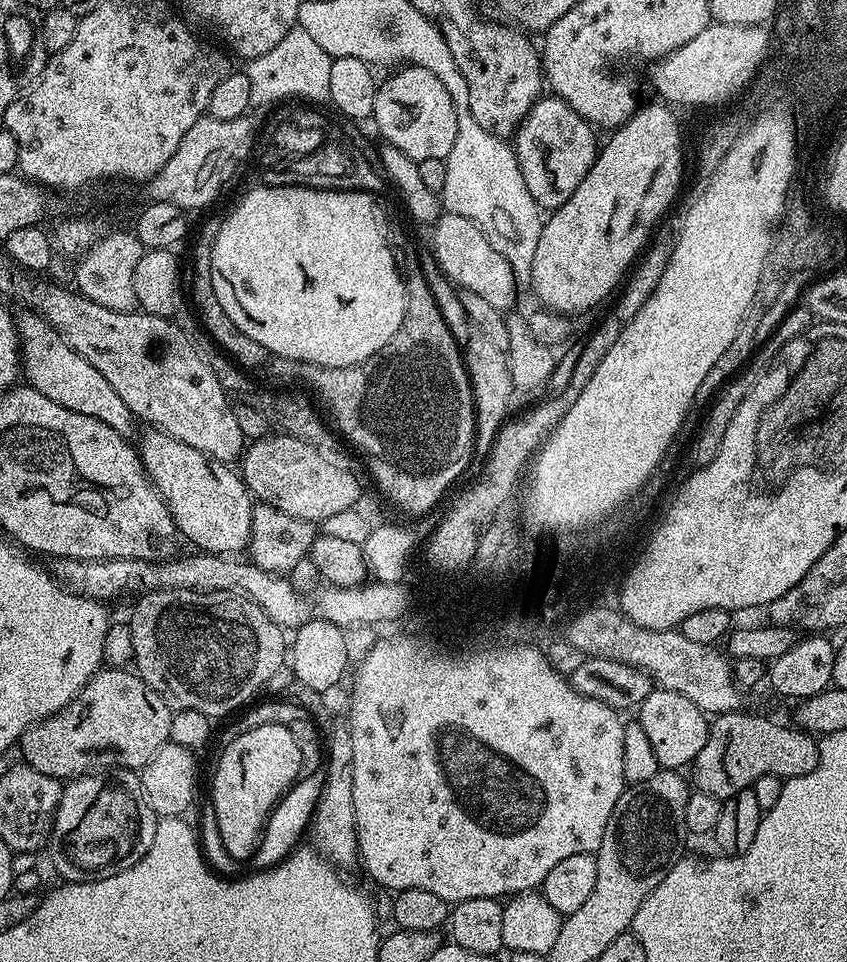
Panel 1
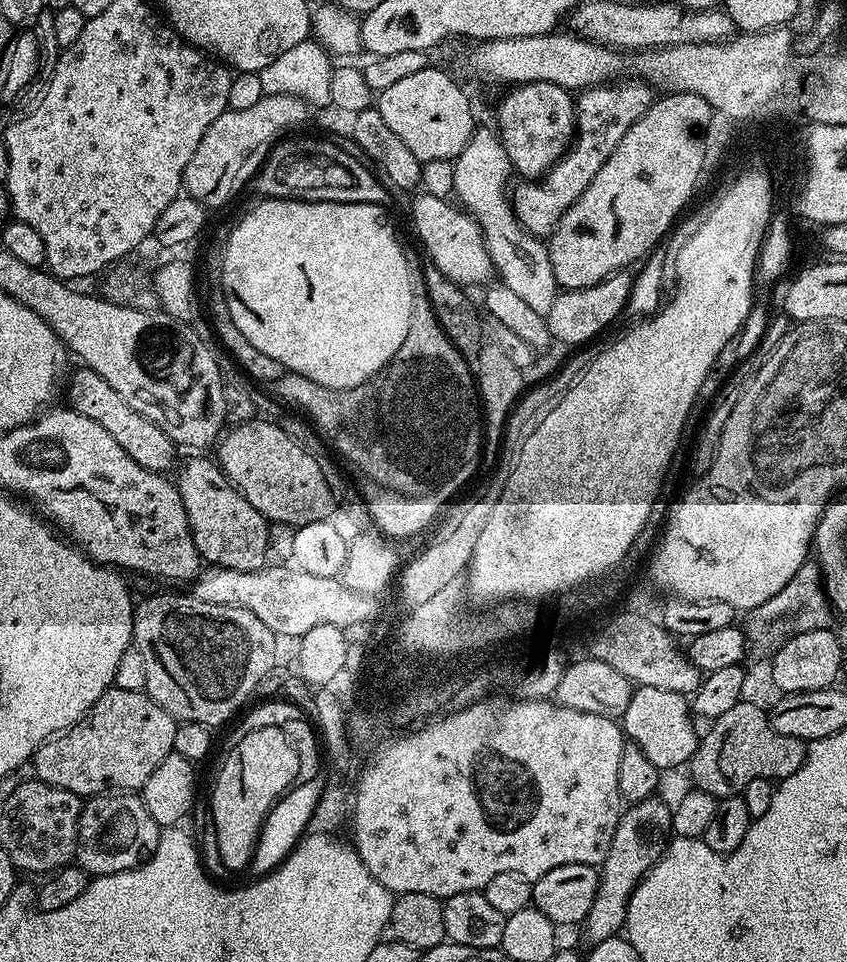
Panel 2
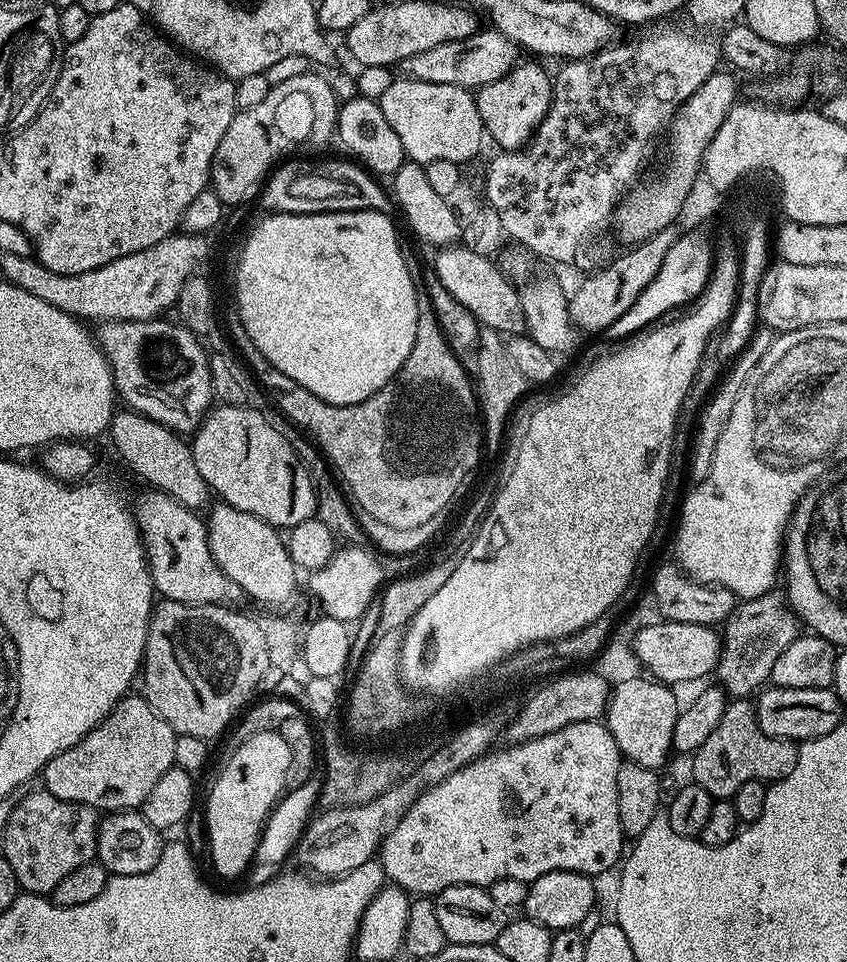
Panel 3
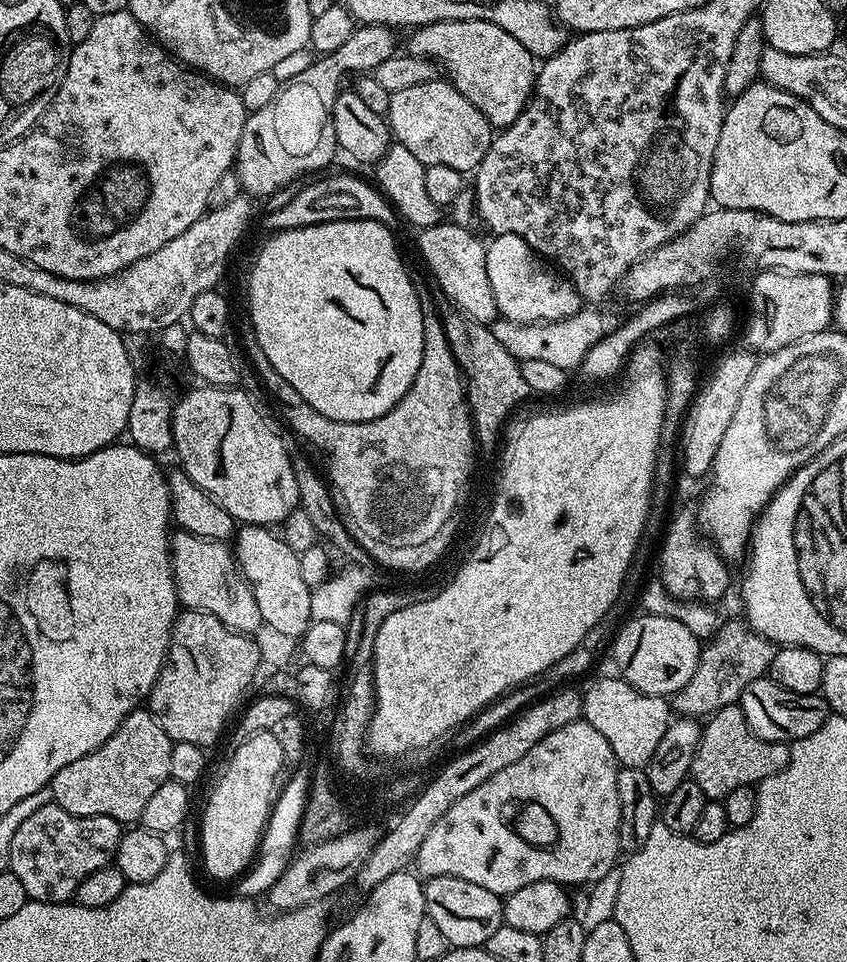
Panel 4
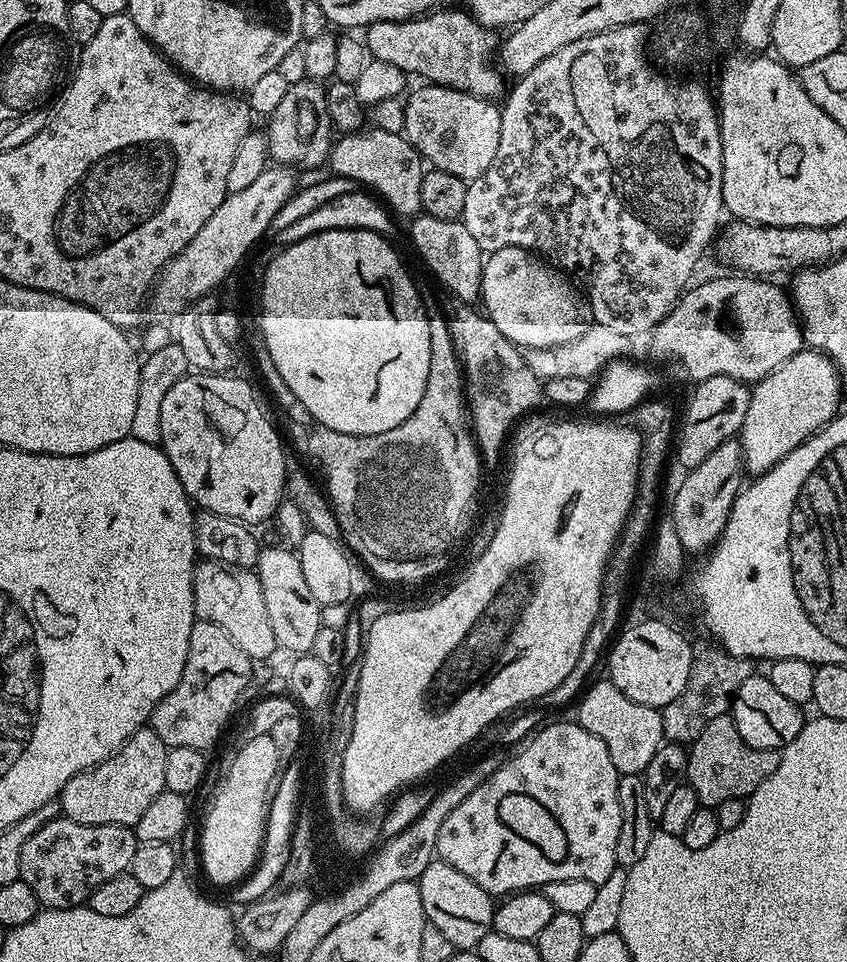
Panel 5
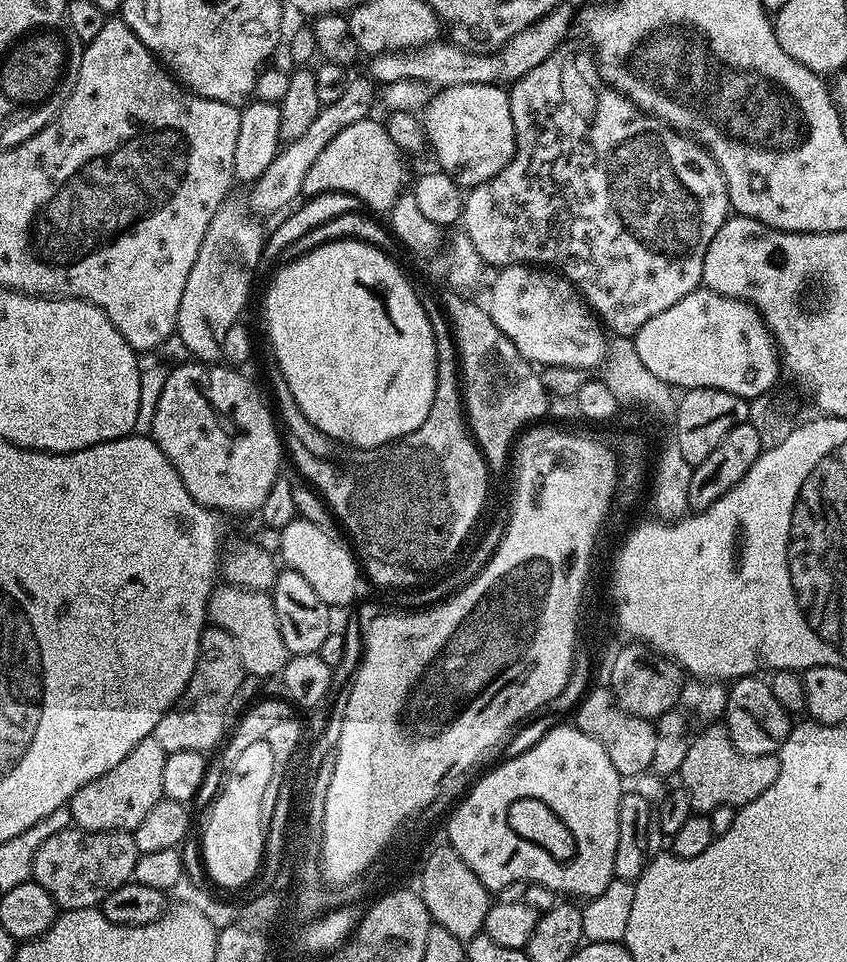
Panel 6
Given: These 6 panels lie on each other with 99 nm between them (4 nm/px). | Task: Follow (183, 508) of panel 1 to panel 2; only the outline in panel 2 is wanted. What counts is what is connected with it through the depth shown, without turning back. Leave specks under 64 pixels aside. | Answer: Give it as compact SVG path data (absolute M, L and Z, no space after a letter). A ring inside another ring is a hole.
M215 459L188 460L182 464L179 465L178 487L201 561L217 568L243 572L265 567L267 560L264 559L270 556L269 521L264 519L261 512L254 510L250 502L246 502Z

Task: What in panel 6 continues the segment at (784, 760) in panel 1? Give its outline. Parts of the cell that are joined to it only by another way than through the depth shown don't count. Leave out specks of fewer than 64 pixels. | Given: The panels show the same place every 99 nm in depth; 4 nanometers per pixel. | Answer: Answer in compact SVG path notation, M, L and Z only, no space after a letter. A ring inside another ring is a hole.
M717 722L704 728L696 735L694 742L690 742L690 750L686 750L686 758L682 758L678 780L688 791L693 813L707 814L718 806L739 809L745 804L754 802L758 794L763 794L770 790L770 786L774 786L774 778L778 778L779 769L779 755L742 754L734 746L727 727Z

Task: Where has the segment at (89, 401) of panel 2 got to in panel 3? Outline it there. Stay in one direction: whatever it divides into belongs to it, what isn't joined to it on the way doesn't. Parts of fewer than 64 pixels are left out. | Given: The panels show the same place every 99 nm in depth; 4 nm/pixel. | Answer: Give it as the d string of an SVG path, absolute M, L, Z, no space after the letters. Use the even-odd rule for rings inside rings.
M120 410L113 415L110 425L111 436L112 444L116 447L117 454L128 463L129 470L138 479L145 480L148 483L145 485L149 489L164 492L170 498L178 501L182 506L193 510L204 510L209 507L210 499L208 500L208 496L210 497L210 489L202 478L202 474L198 474L198 466L194 466L194 454L187 439L181 438L164 424L154 422L148 416L131 410Z

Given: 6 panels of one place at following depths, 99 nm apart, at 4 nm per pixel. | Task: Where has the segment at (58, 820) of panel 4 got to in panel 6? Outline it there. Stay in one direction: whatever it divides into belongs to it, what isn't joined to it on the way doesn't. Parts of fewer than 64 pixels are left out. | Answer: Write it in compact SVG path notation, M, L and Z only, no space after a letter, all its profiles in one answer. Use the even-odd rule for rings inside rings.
M69 826L42 842L38 854L34 854L32 879L61 909L73 912L94 908L133 879L137 855L131 832L91 832Z

